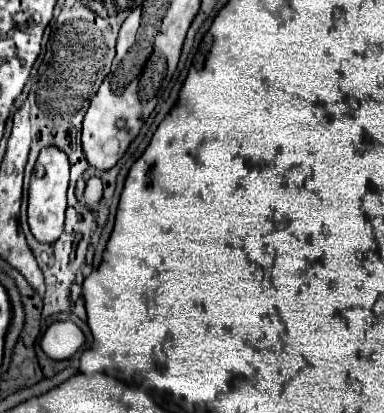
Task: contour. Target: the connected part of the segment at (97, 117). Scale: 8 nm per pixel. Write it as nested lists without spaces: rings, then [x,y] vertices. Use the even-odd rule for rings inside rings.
[[[108,76],[102,82],[96,96],[92,98],[90,108],[84,116],[84,124],[82,124],[84,152],[86,152],[88,158],[98,156],[98,160],[100,160],[100,164],[94,164],[94,166],[98,166],[100,170],[112,168],[122,158],[122,154],[126,152],[126,148],[130,146],[130,140],[134,140],[134,136],[138,134],[138,130],[144,124],[148,114],[150,112],[144,110],[144,104],[140,102],[140,96],[138,96],[138,84],[128,84],[122,94],[114,94],[112,88],[110,88],[110,76]],[[120,120],[124,122],[124,128],[118,126]]]

